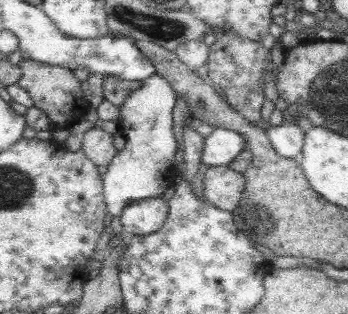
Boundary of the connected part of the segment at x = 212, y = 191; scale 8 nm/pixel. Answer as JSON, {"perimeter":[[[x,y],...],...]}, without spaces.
{"perimeter":[[[212,166],[205,172],[203,194],[213,206],[232,211],[238,206],[245,190],[245,174],[235,172],[230,166]]]}

